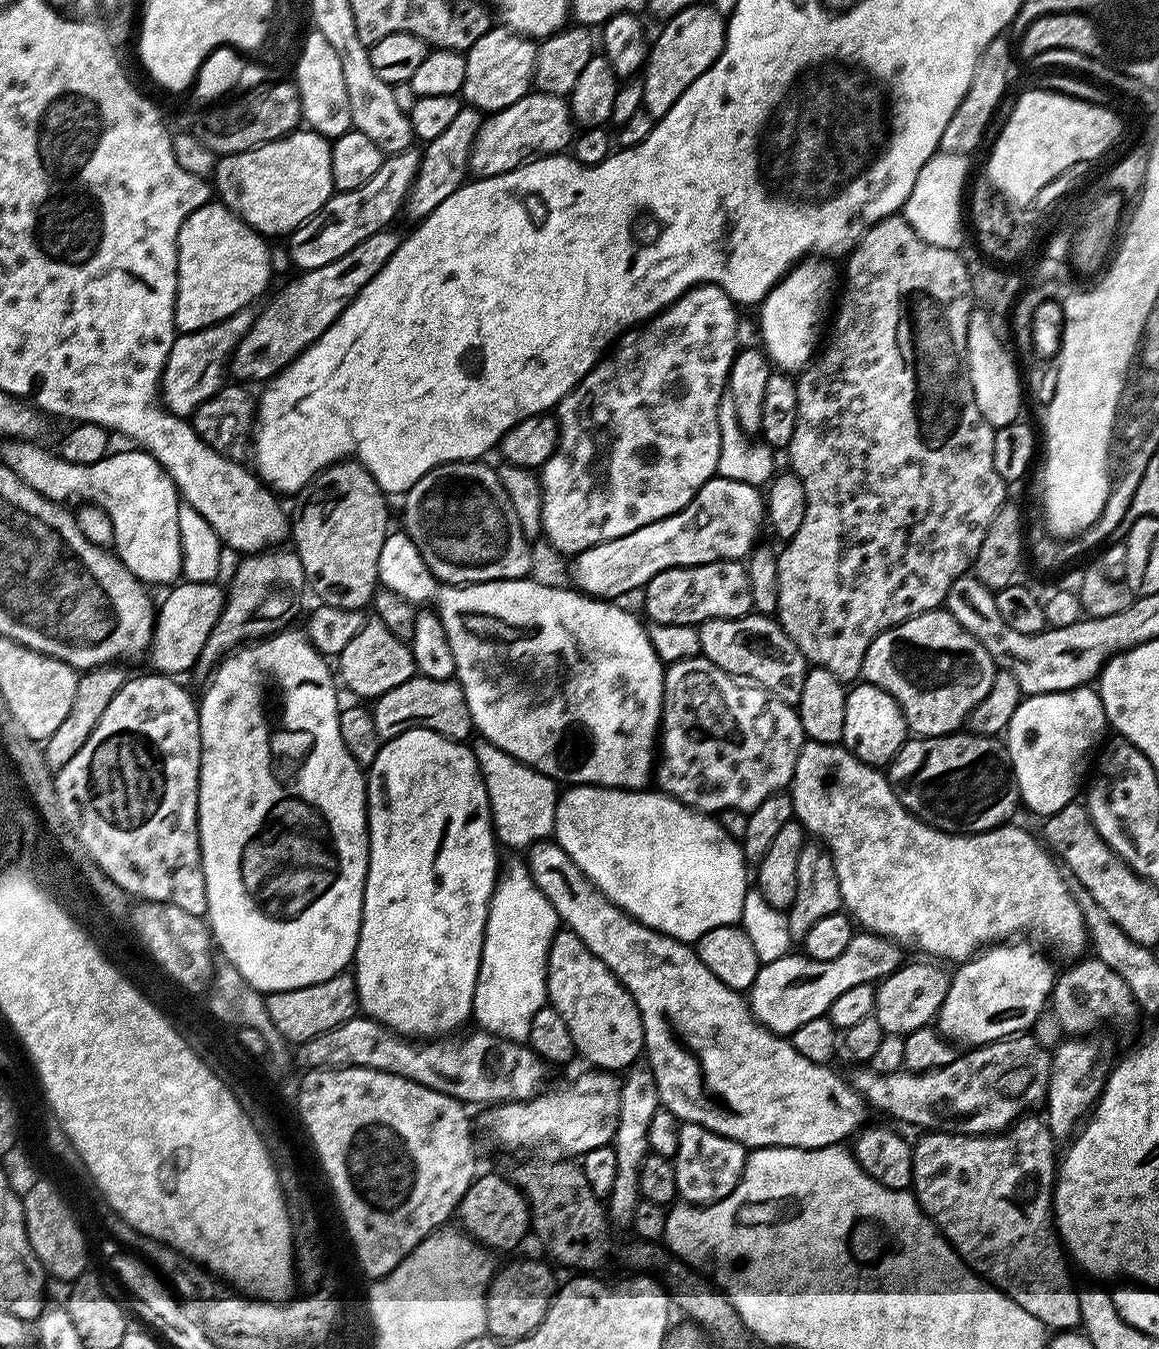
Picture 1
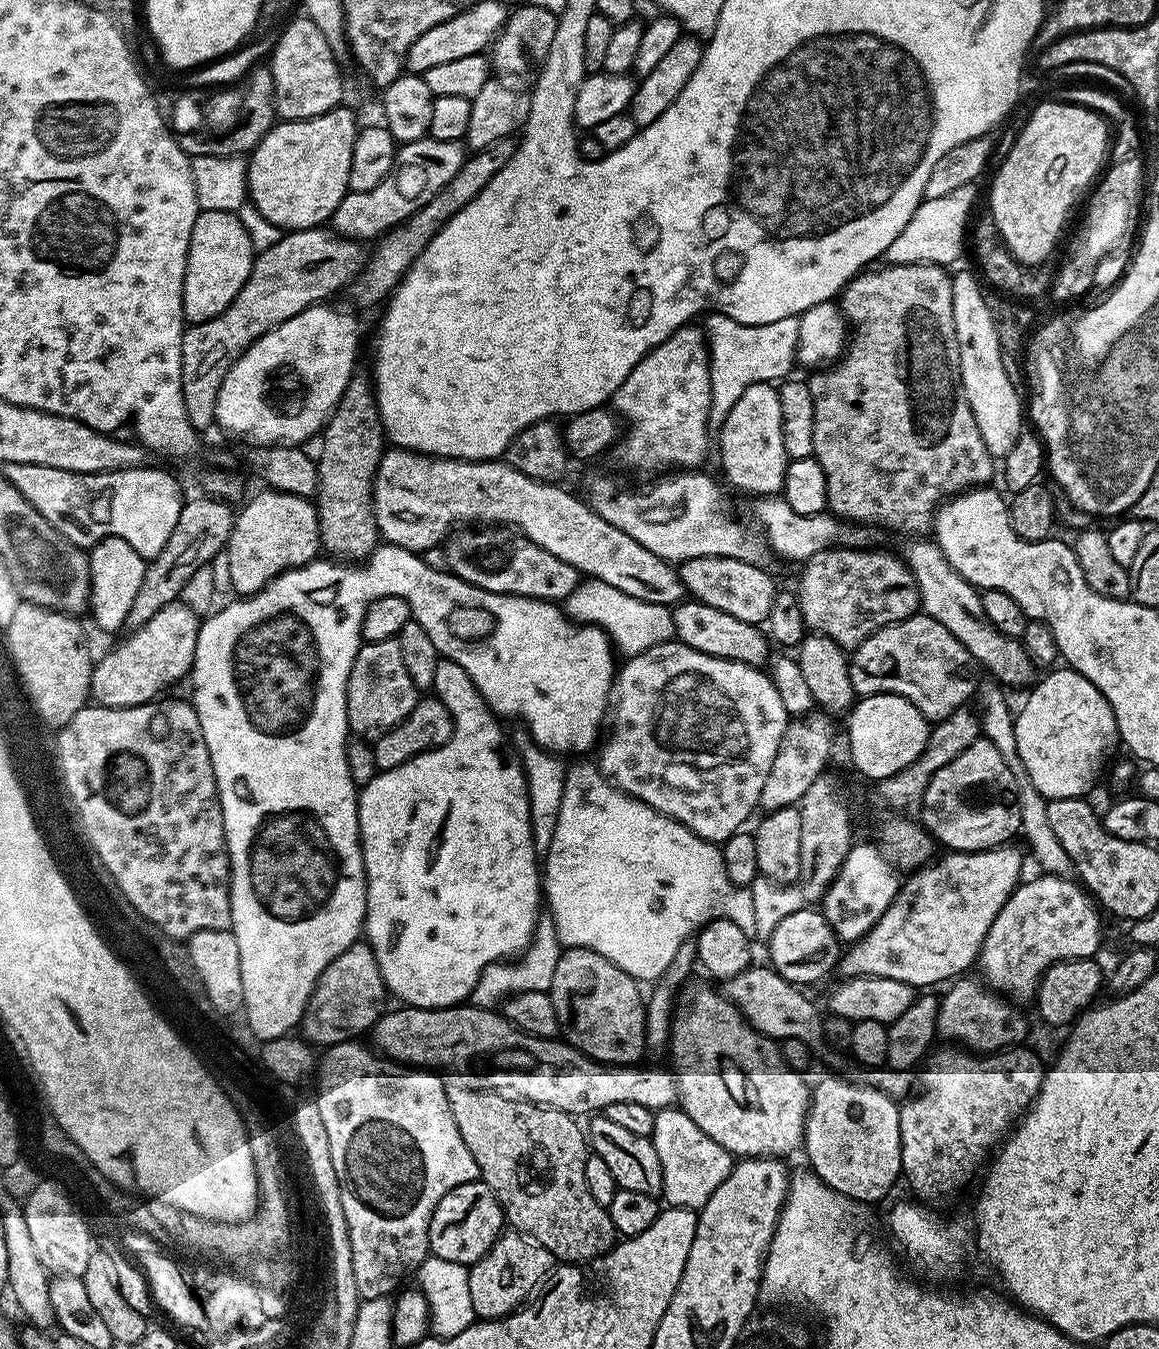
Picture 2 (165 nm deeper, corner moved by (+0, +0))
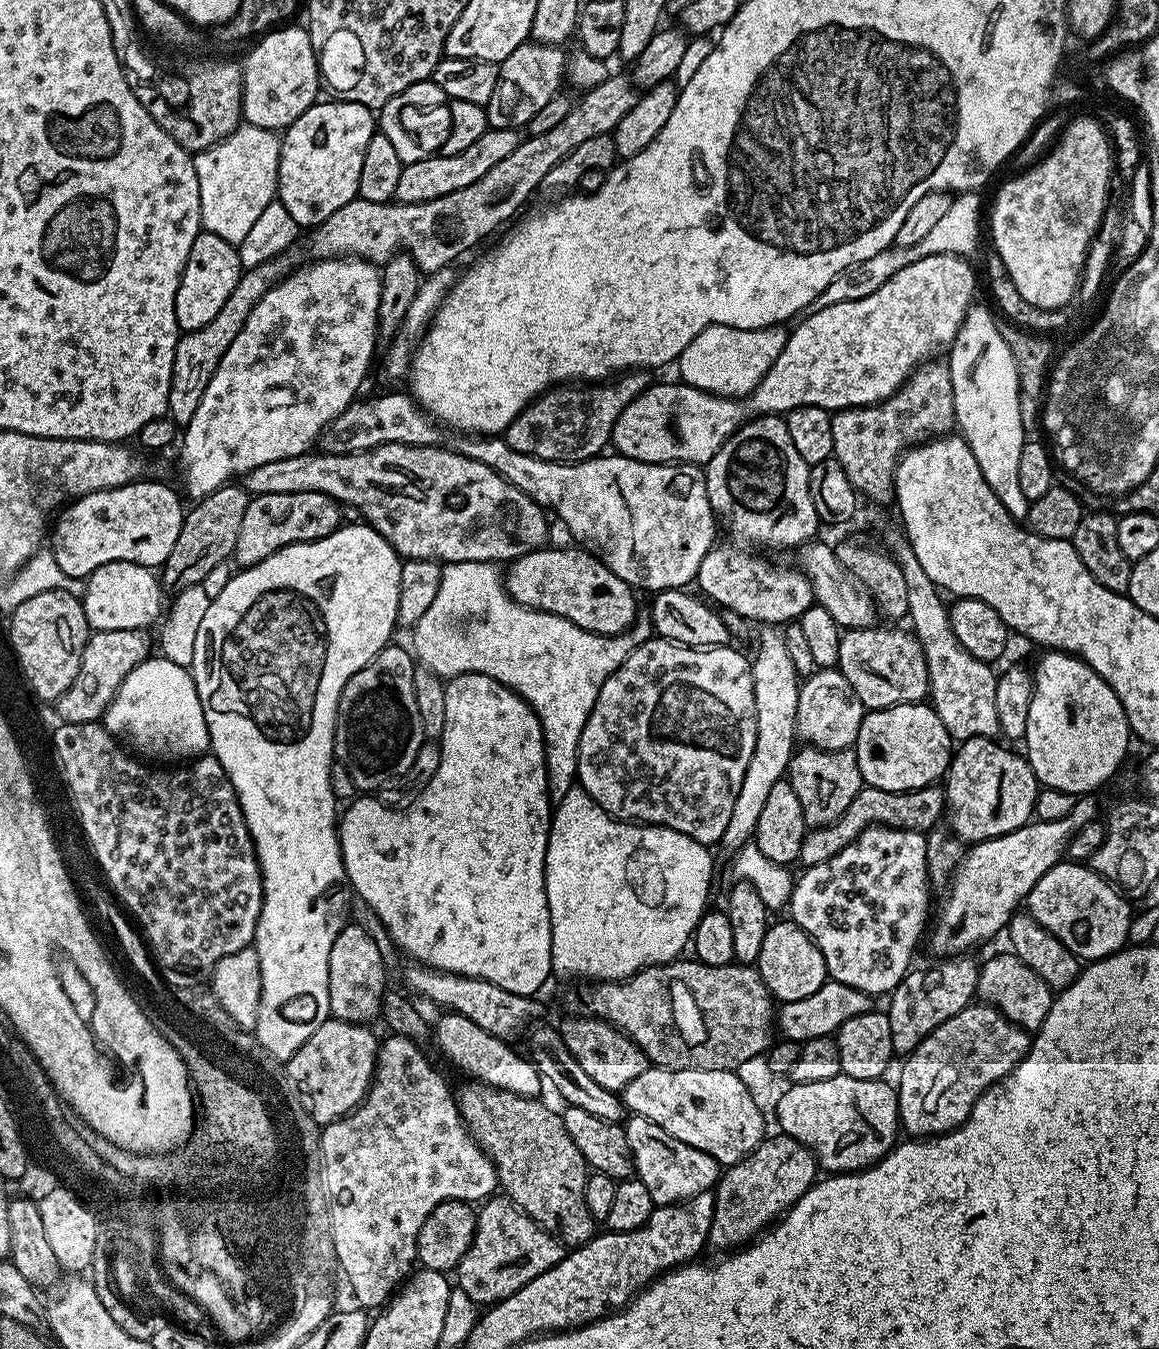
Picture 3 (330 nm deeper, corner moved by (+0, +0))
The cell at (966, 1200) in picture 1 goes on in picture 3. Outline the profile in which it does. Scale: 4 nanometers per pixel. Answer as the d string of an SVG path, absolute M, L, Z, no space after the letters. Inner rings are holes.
M973 1002L963 1008L954 1018L946 1018L942 1026L918 1045L913 1052L907 1053L904 1065L900 1068L898 1099L900 1101L900 1122L903 1131L912 1138L941 1136L943 1132L952 1132L966 1122L974 1102L978 1102L987 1088L999 1082L1004 1076L1012 1075L1016 1065L1026 1058L1032 1049L1032 1036L1025 1028L1019 1028L1007 1020L996 1008L983 1002Z

